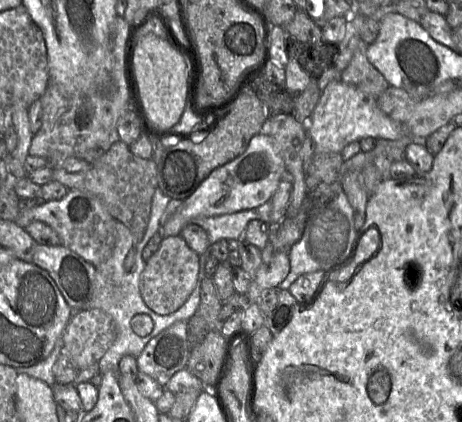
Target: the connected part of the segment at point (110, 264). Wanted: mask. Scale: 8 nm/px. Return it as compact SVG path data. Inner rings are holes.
M157 188L152 198L151 212L149 222L143 233L133 233L128 227L119 221L115 222L115 246L112 255L104 263L95 266L96 277L95 287L92 298L88 303L88 308L97 308L107 313L115 323L116 339L108 351L96 364L80 370L75 380L69 384L77 386L80 383L88 382L98 372L100 375L108 371L119 373L119 362L122 357L131 355L137 358L143 351L146 344L160 332L170 327L178 321L188 321L188 319L195 313L200 303L201 283L206 277L205 263L209 258L209 249L206 253L199 255L199 271L196 285L184 302L184 304L174 313L170 315L158 315L153 312L143 301L139 289L139 281L142 272L144 271L146 262L142 259L142 251L149 240L160 231L160 219L165 212L170 198L166 196L161 189ZM137 314L147 314L153 322L152 331L144 337L136 335L131 328L131 319Z

